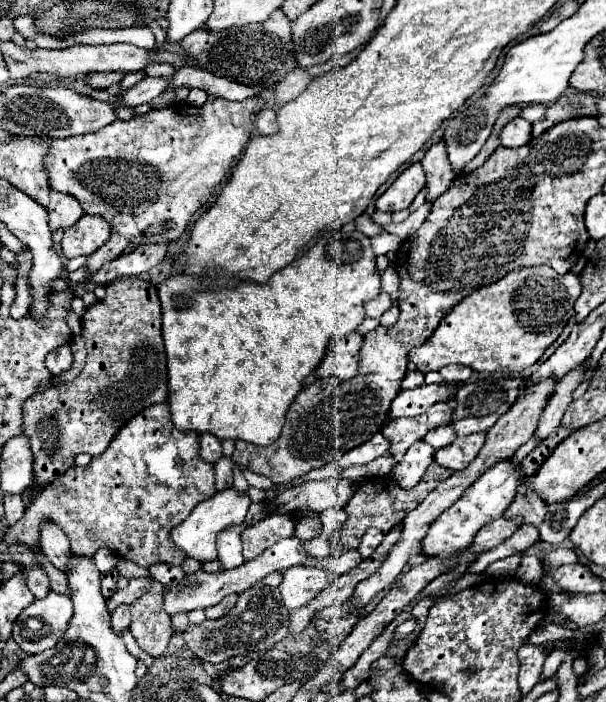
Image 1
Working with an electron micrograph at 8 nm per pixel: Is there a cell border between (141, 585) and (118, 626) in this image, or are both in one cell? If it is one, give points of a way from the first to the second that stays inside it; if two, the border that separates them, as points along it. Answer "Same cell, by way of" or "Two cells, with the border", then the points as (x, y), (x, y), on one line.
Two cells, with the border (110, 613), (113, 613), (113, 610), (115, 610), (117, 606), (122, 605), (122, 603), (131, 605)

